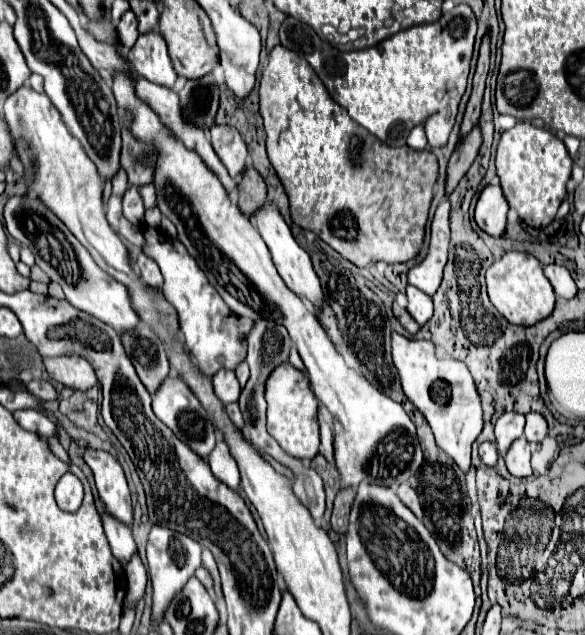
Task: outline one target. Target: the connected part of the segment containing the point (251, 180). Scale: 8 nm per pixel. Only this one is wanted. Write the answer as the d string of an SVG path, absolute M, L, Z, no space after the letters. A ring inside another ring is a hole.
M249 164L247 172L243 172L243 176L239 178L237 184L237 204L239 208L251 216L251 212L263 204L267 198L267 188L265 188L265 180L263 176Z

